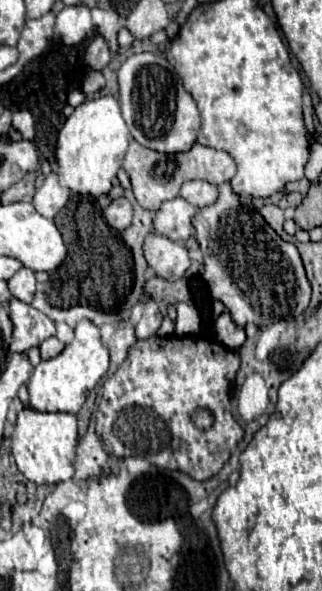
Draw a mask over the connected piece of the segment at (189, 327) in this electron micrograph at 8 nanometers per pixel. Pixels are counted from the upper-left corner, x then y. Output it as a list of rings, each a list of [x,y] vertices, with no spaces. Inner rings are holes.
[[[178,304],[178,320],[176,320],[176,334],[178,336],[190,336],[200,332],[200,316],[194,304]]]

